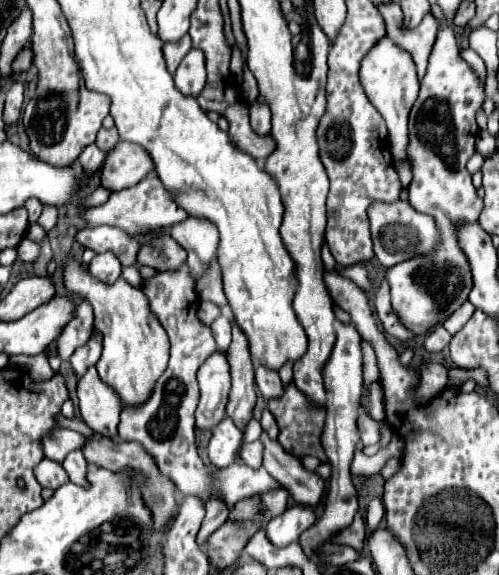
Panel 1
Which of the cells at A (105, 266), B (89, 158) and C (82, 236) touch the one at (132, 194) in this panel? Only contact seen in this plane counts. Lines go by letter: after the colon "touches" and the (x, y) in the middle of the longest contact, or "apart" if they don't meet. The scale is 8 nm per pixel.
A: apart
B: apart
C: touches (111, 225)

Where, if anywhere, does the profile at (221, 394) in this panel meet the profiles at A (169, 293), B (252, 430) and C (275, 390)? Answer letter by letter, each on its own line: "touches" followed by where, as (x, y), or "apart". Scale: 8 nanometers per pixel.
A: touches (198, 387)
B: apart
C: apart

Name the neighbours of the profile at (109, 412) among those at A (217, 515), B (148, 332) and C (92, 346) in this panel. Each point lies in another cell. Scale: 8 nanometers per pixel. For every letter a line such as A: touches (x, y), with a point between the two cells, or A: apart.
A: apart
B: touches (109, 385)
C: touches (87, 370)

